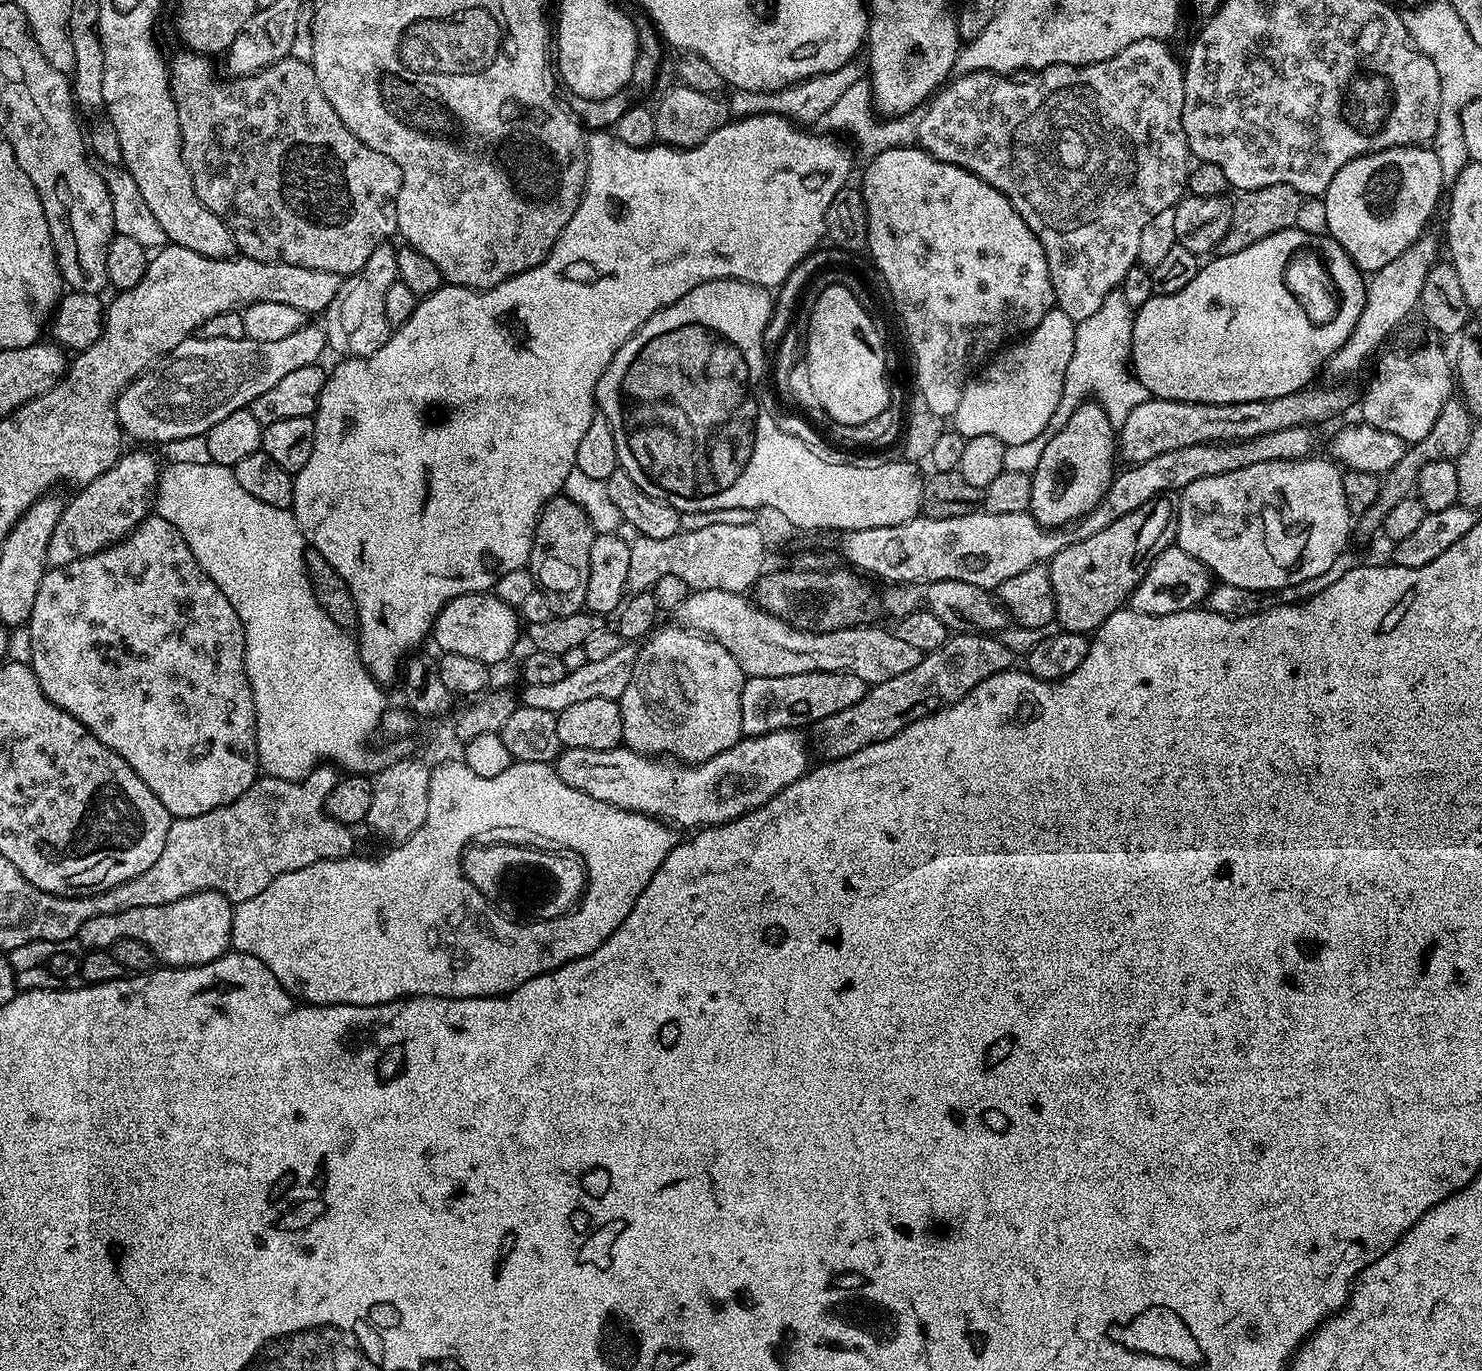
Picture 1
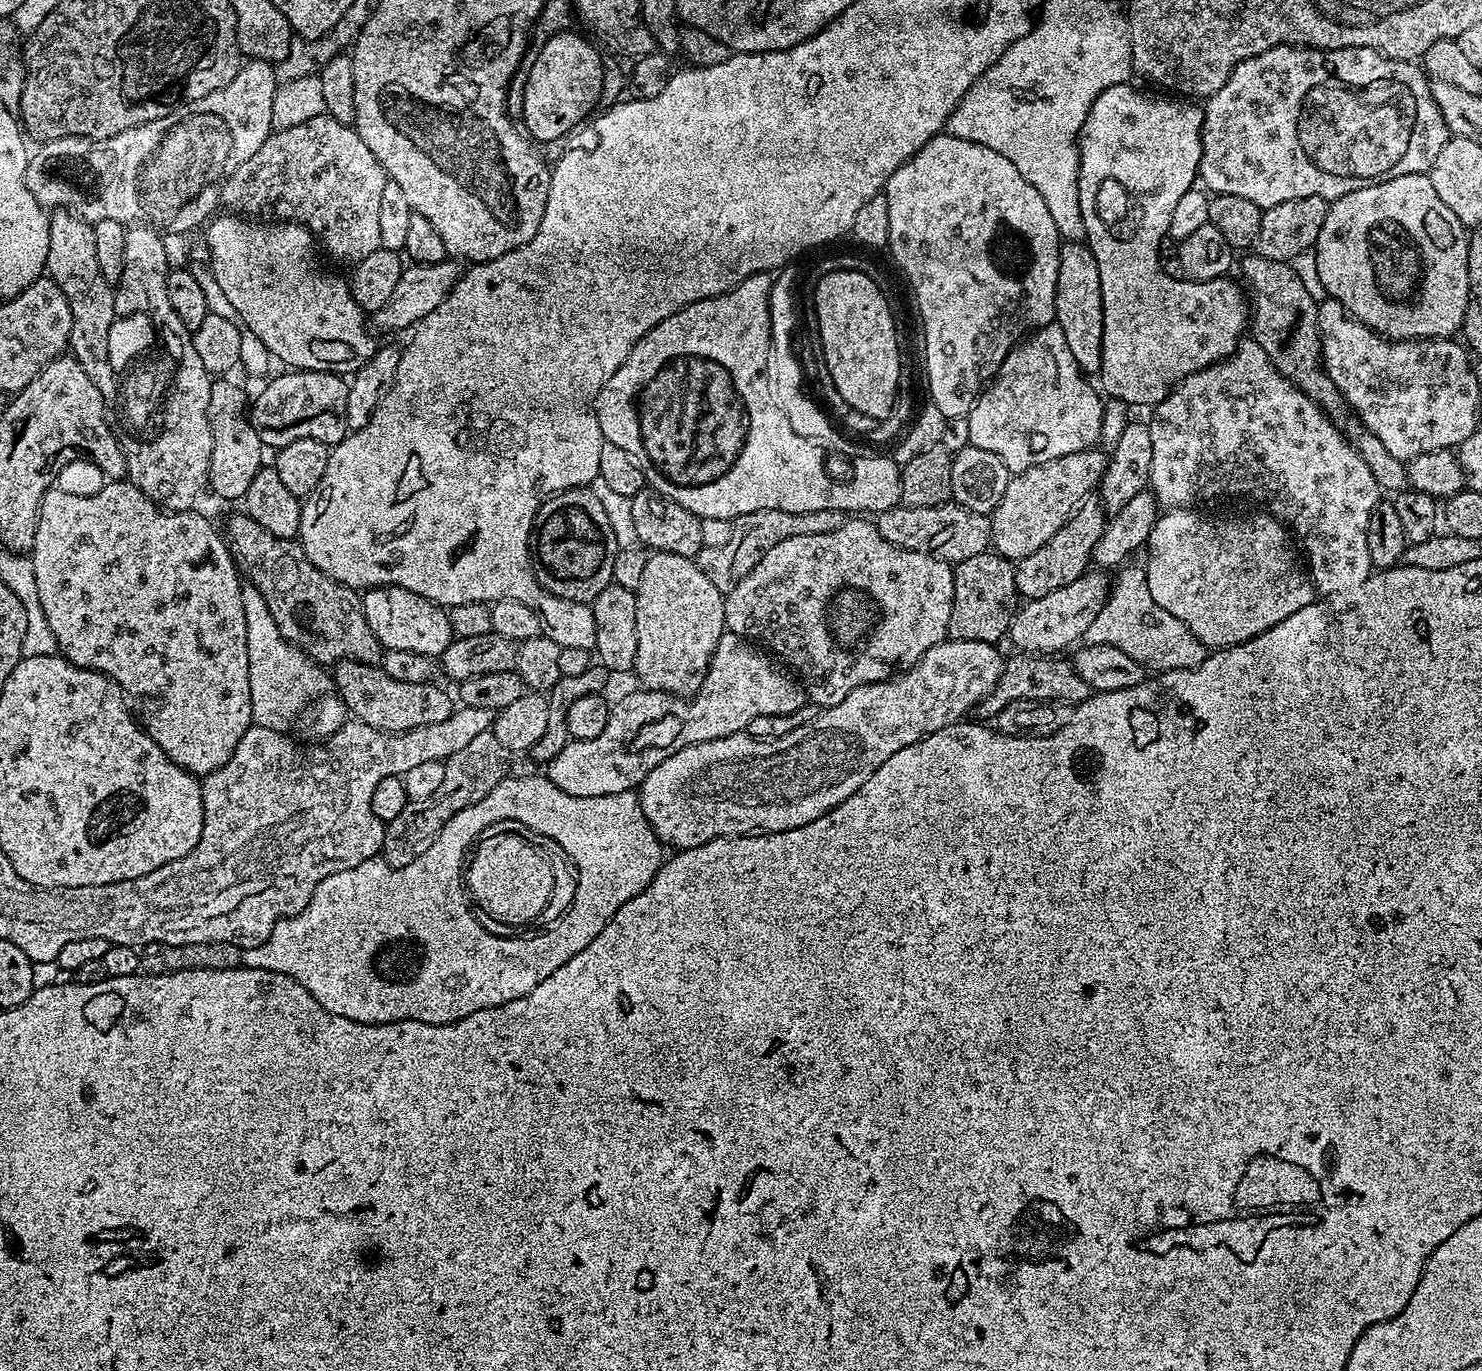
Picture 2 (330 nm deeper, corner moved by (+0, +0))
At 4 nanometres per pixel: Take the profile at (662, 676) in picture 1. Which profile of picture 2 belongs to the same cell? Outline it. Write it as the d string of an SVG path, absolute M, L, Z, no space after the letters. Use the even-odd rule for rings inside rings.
M652 552L649 555L646 571L642 574L642 582L634 591L636 594L636 629L638 630L638 654L636 655L635 675L640 675L640 680L644 683L641 685L653 692L669 692L671 696L683 696L685 698L695 696L697 690L702 686L705 674L708 672L714 650L726 630L724 627L725 593L720 592L718 586L714 586L714 582L710 582L710 578L706 578L706 574L702 574L702 570L698 570L695 559L670 554L669 552Z

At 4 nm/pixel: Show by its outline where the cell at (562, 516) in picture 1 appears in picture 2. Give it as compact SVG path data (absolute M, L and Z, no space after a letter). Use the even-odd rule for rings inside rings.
M587 487L567 488L564 492L558 492L554 496L548 497L541 504L536 521L532 523L532 542L530 551L532 553L532 568L536 572L538 582L550 594L554 594L558 598L566 598L570 602L582 602L591 605L592 601L598 598L598 594L602 594L602 590L606 590L606 586L613 583L612 575L614 574L614 558L616 557L616 549L618 545L614 538L614 530L610 526L610 518L606 518L606 510L602 506L602 502L598 502L598 498Z

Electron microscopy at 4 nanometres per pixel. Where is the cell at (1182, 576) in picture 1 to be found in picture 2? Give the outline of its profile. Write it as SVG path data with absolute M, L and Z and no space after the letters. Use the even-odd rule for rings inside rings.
M1089 570L1070 582L1070 586L1062 586L1062 590L1053 590L1042 598L1034 598L1017 607L1007 639L1012 640L1013 646L1021 653L1042 656L1056 656L1063 653L1060 652L1063 648L1071 649L1079 645L1084 640L1086 630L1090 630L1090 622L1098 618L1098 610L1102 610L1108 601L1110 580L1104 576L1107 575L1103 571Z

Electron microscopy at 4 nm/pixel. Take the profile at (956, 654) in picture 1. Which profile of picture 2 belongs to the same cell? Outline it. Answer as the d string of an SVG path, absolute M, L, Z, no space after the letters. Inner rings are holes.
M1016 654L1013 660L1009 659L1004 666L1004 672L998 678L994 690L986 694L980 703L976 705L974 712L981 721L995 721L997 714L1010 702L1019 700L1063 700L1073 706L1087 700L1090 689L1082 678L1078 678L1078 672L1067 660L1060 660L1056 656L1042 656L1039 654Z

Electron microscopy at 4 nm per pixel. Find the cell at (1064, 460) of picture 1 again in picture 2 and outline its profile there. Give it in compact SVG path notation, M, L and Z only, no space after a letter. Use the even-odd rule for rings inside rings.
M1064 242L1058 258L1056 318L1054 323L1066 334L1070 354L1085 374L1099 373L1102 362L1102 278L1098 278L1098 262L1084 242Z

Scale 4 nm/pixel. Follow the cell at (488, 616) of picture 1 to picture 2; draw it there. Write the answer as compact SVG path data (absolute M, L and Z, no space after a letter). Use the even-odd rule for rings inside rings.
M381 584L367 589L362 599L366 622L370 622L370 630L374 630L385 650L414 650L414 654L438 658L454 638L447 611L441 605L414 594L414 590Z

